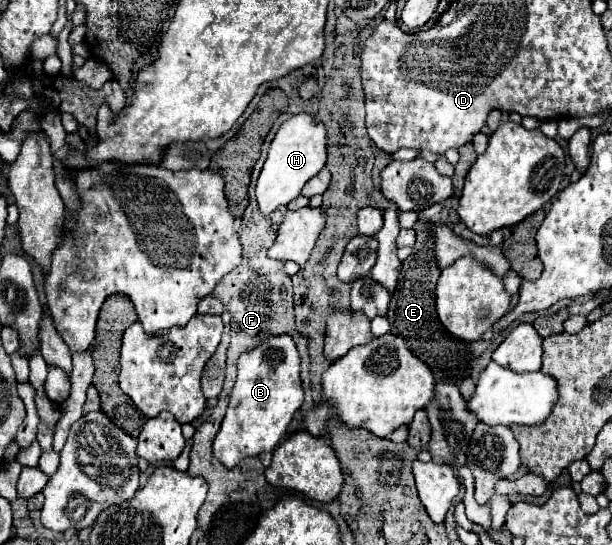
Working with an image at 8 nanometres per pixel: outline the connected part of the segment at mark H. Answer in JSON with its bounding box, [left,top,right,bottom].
[257,112,327,216]

